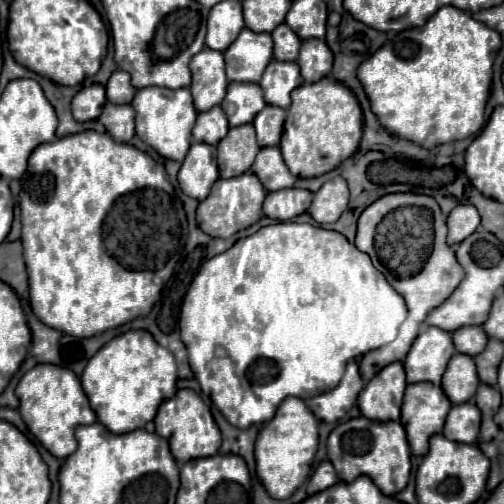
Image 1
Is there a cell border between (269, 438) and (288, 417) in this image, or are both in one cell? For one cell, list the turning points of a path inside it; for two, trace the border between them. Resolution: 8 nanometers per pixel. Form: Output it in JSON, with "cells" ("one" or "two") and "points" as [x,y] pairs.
{"cells":"one","points":[[274,423]]}

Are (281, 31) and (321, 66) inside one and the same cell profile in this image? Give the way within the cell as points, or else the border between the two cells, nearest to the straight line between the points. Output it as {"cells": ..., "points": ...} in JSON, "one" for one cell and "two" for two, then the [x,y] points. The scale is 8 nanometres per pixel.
{"cells":"two","points":[[296,62],[296,59],[298,58],[299,48],[301,47],[301,40]]}

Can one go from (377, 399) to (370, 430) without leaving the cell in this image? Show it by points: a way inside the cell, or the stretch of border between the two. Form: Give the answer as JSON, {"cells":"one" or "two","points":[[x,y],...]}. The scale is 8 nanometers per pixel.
{"cells":"two","points":[[358,414],[367,417],[371,420],[378,420],[383,422],[386,422],[387,420],[399,421]]}

